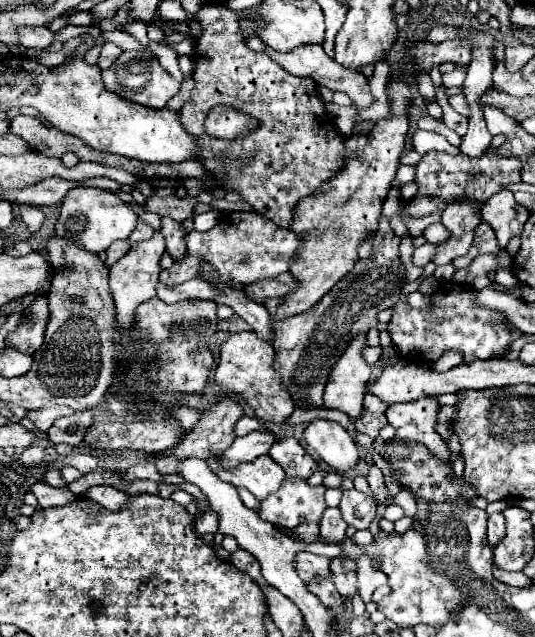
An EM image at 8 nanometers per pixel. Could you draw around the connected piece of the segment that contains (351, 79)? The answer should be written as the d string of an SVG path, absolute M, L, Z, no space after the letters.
M322 45L296 47L296 49L292 49L292 51L288 51L288 53L280 53L280 51L272 49L272 47L266 47L264 53L266 53L272 61L276 61L280 67L284 67L288 73L292 73L292 75L310 77L310 79L314 79L320 87L328 87L328 89L332 89L332 91L342 91L342 93L346 93L346 95L354 101L356 107L364 107L364 105L370 105L370 103L374 101L374 99L372 99L372 93L370 93L370 87L368 87L368 79L366 79L364 75L356 73L356 71L348 71L346 67L340 67L340 63L336 63L334 59L330 59L330 57L324 53Z

